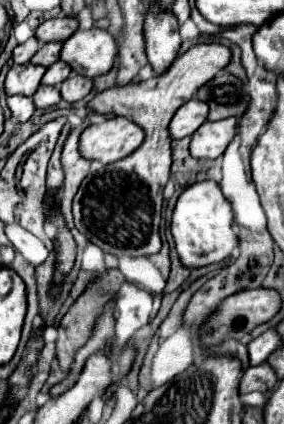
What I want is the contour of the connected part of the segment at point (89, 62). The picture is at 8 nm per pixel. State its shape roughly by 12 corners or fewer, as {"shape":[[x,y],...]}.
{"shape":[[91,27],[63,41],[61,59],[93,79],[113,67],[117,43]]}

